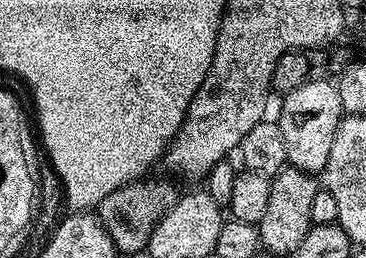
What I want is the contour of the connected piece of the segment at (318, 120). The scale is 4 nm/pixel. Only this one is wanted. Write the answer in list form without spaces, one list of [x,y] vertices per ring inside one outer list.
[[[308,79],[296,91],[287,93],[280,110],[278,126],[284,139],[284,151],[289,168],[321,175],[326,169],[328,155],[332,155],[332,139],[343,119],[337,84],[333,80]]]

